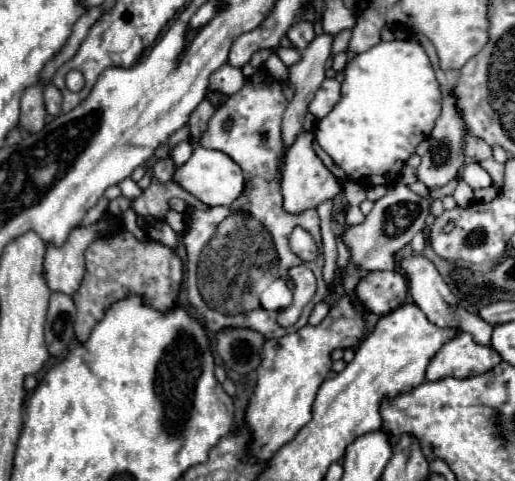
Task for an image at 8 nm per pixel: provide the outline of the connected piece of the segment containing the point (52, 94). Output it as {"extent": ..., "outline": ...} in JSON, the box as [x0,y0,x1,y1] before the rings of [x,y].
{"extent":[43,84,61,116],"outline":[[[49,84],[49,86],[45,88],[43,100],[45,100],[45,110],[47,110],[47,114],[51,114],[51,116],[59,116],[59,114],[61,114],[61,92],[59,92],[53,84]]]}

